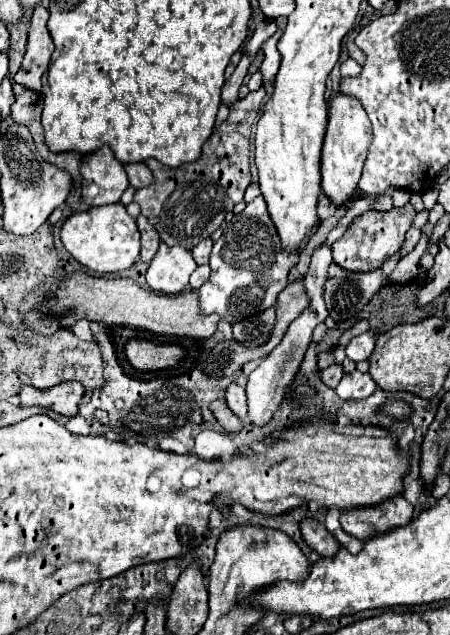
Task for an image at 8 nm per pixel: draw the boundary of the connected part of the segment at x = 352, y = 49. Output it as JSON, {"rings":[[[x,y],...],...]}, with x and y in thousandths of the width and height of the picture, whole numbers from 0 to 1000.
{"rings":[[[789,46],[773,52],[769,58],[769,72],[776,82],[776,88],[789,93],[802,104],[811,99],[813,90],[809,83],[787,69],[789,58],[800,47]]]}

